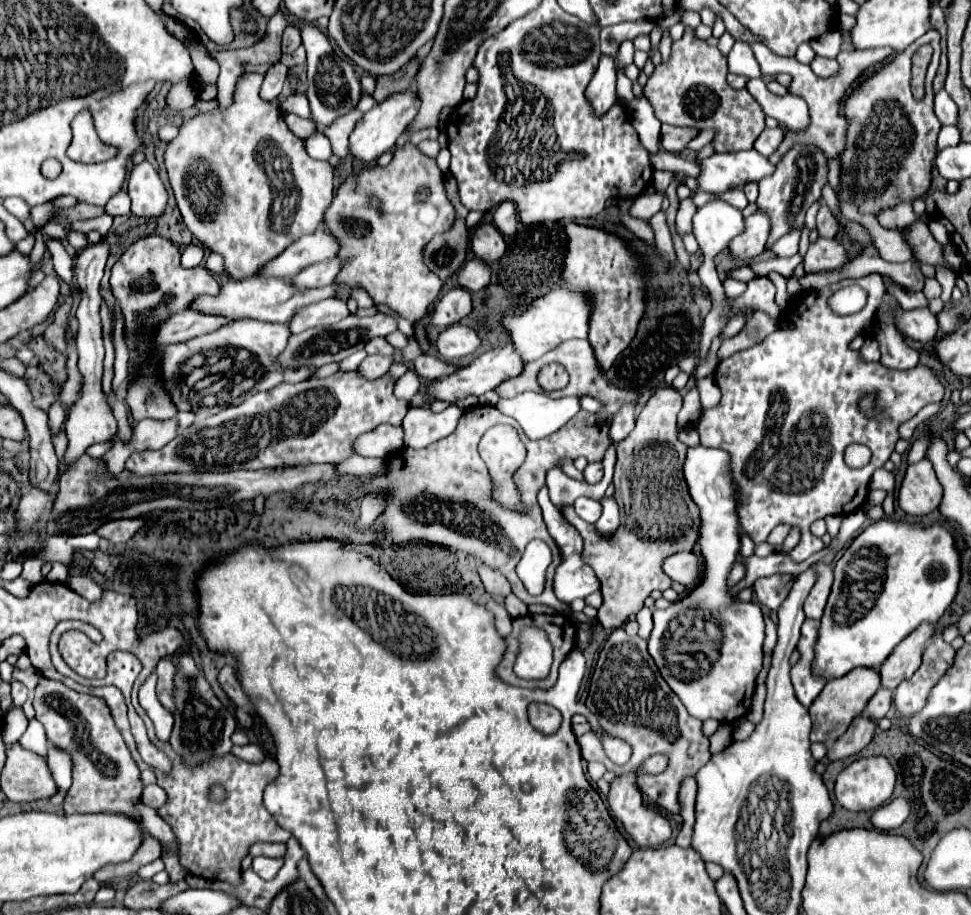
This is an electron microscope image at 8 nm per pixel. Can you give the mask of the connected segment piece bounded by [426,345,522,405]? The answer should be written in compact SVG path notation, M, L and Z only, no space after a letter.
M506 345L506 347L502 347L502 349L492 349L492 351L488 351L488 353L480 355L480 357L476 357L470 365L460 367L460 369L458 369L456 373L452 373L452 375L446 375L446 377L442 377L442 379L436 379L436 381L428 383L426 393L428 393L428 397L432 397L432 399L440 399L440 401L446 401L446 403L452 405L452 403L456 403L458 399L464 399L464 397L468 397L468 395L480 397L480 395L484 395L486 391L492 391L492 389L496 389L504 379L510 379L512 375L516 375L516 373L520 373L520 371L522 371L522 361L520 361L520 357L516 355L516 351L514 351L512 345Z

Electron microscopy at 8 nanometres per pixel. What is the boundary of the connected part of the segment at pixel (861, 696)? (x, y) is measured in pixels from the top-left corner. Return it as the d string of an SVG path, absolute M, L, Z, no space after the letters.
M856 669L844 675L844 679L832 679L832 683L826 683L822 693L814 699L810 705L810 717L812 717L812 733L810 741L820 741L826 747L830 747L838 737L844 735L848 725L854 717L858 717L868 699L880 689L880 673L878 669Z

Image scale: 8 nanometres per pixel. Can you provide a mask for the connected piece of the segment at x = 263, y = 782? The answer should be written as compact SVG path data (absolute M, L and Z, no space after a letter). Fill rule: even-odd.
M160 745L160 749L170 755L174 767L170 775L156 771L156 783L168 795L158 815L172 827L180 865L188 873L240 885L240 863L254 843L280 843L290 839L290 833L276 823L276 819L266 811L262 803L262 793L266 785L278 777L278 763L274 759L248 763L228 753L222 757L212 757L198 767L188 767L184 765L182 757L172 751L170 745ZM216 785L222 785L226 791L226 797L222 801L210 799L210 791Z

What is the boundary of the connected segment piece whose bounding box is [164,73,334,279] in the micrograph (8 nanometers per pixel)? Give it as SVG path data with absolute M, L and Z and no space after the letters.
M244 73L236 83L232 105L186 119L164 153L166 173L186 227L204 249L224 257L232 279L254 277L256 267L280 255L302 235L316 231L334 197L332 165L314 161L306 153L306 141L290 133L278 103L260 99L262 81L262 73Z

